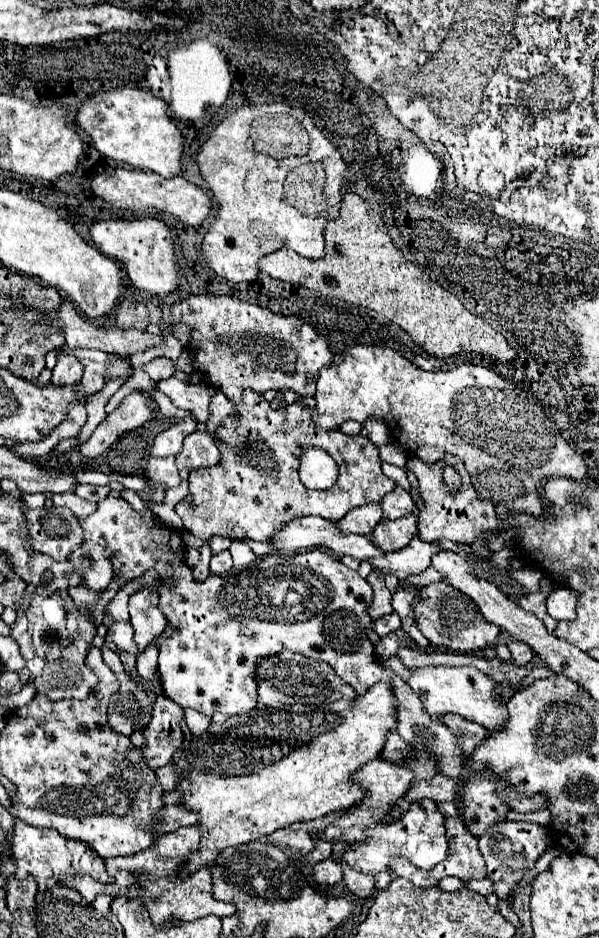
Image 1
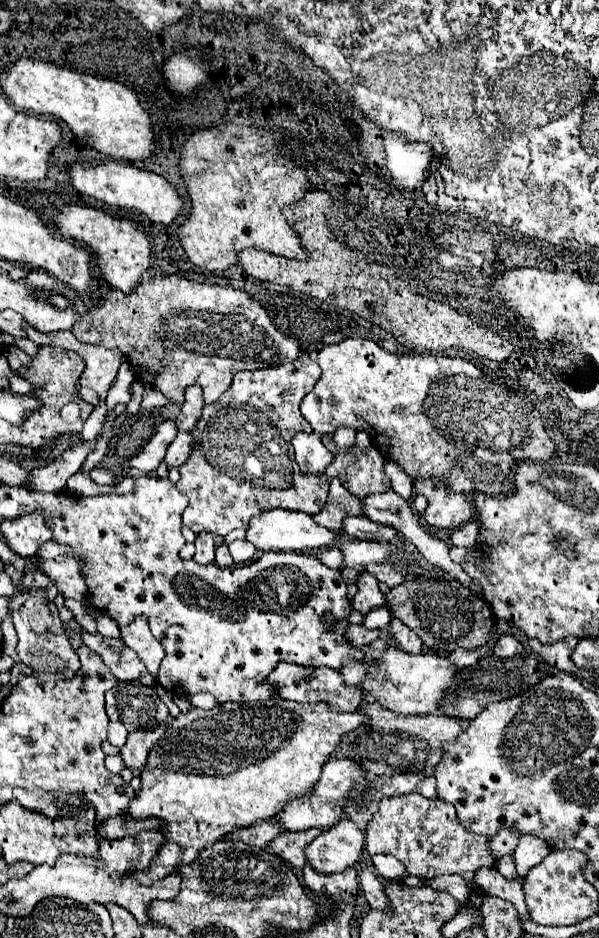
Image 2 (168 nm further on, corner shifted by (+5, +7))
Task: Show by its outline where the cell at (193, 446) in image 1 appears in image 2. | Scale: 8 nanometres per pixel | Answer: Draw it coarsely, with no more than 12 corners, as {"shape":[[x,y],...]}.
{"shape":[[179,432],[167,448],[165,464],[179,468],[191,454],[191,434]]}

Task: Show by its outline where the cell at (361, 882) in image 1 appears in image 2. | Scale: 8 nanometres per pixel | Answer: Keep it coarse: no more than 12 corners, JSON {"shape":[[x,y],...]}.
{"shape":[[371,870],[359,872],[359,886],[371,908],[389,908],[385,888]]}

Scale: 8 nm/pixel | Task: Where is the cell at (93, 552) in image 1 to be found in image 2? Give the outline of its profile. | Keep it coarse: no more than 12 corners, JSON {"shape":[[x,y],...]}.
{"shape":[[49,540],[37,550],[63,596],[85,600],[81,560]]}

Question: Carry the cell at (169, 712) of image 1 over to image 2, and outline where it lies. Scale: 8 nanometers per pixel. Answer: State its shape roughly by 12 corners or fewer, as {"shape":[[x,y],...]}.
{"shape":[[165,726],[131,732],[119,752],[125,768],[143,768]]}

